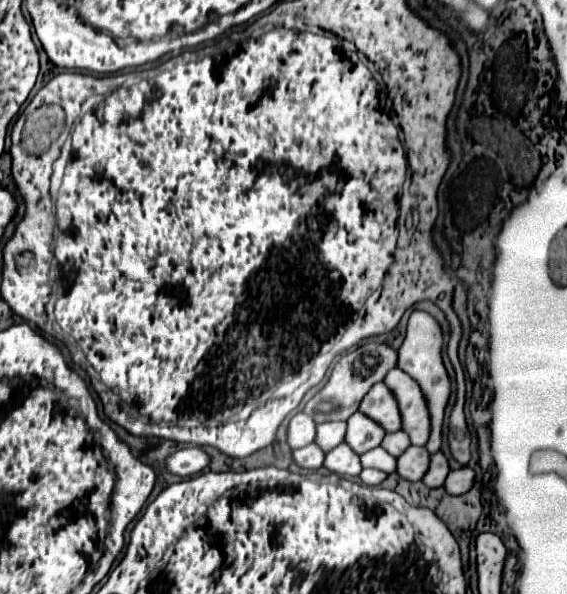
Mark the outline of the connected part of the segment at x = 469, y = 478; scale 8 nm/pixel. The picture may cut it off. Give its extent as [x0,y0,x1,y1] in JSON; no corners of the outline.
[442,466,474,494]

